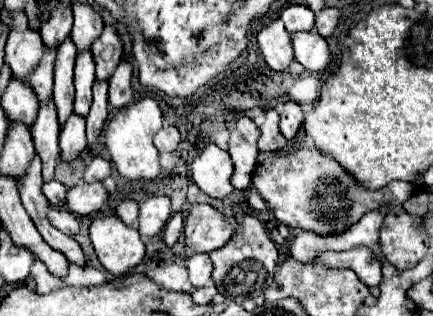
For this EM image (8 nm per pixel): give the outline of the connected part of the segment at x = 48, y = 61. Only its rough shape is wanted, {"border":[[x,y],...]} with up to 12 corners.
{"border":[[44,48],[44,56],[28,76],[38,100],[52,96],[52,68],[56,48]]}

